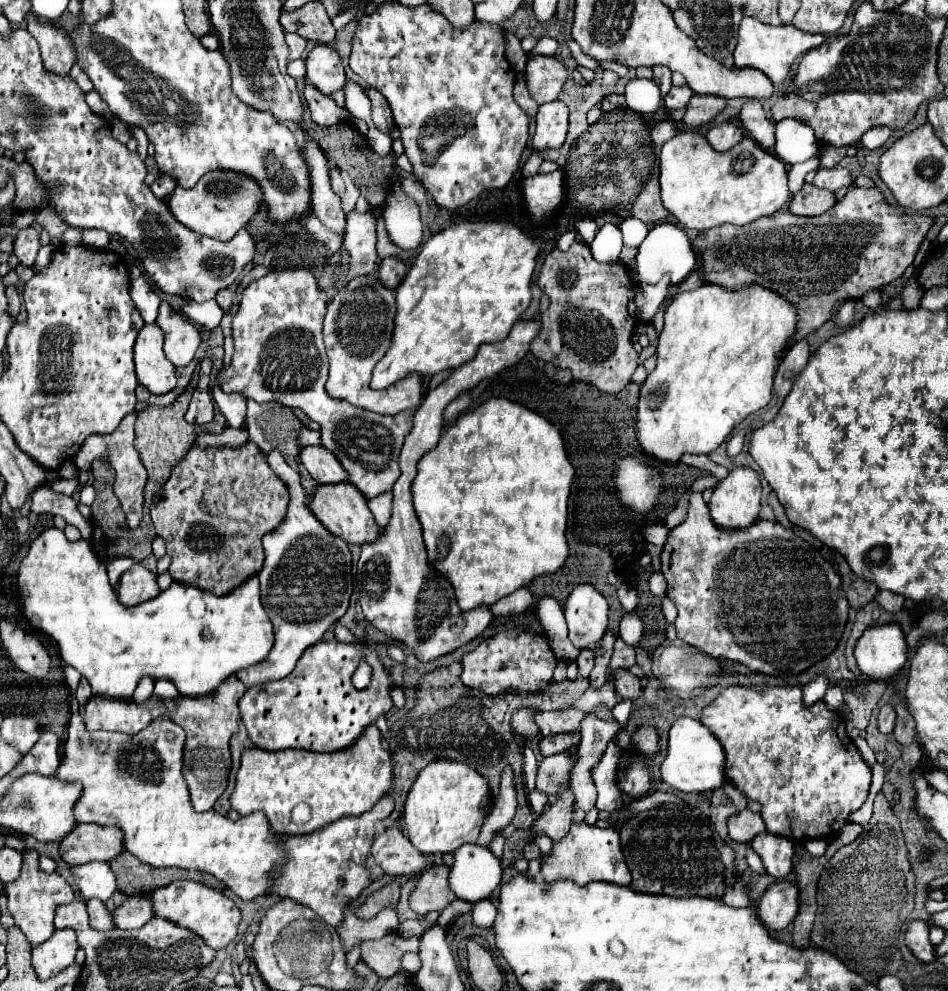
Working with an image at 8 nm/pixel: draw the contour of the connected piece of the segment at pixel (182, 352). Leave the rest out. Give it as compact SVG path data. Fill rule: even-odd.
M166 301L160 303L156 323L164 331L164 353L172 365L188 365L202 343L200 329L184 315L174 311Z

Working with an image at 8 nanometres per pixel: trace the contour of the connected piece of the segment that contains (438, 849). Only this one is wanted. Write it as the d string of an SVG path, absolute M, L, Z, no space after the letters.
M450 759L432 761L418 773L406 797L402 819L406 823L410 843L426 855L444 855L464 843L474 843L484 823L484 815L490 811L488 805L482 805L488 791L488 781L466 763Z

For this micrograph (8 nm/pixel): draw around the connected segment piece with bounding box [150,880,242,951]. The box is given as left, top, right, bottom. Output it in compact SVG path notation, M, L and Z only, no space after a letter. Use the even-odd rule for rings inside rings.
M179 880L152 891L150 899L154 899L154 915L172 919L174 923L180 923L182 927L188 927L190 931L200 935L208 947L212 947L216 951L224 949L226 945L230 945L236 939L236 931L242 921L242 913L236 907L236 903L218 889L210 889L202 883L192 880Z

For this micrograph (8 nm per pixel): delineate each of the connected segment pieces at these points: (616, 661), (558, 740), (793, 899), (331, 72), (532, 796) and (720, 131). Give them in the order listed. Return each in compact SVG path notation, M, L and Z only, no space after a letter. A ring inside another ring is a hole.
M620 637L616 639L616 645L614 645L614 655L612 655L612 661L610 661L610 671L618 669L618 667L626 667L630 669L634 663L636 663L636 653L634 653L634 647L632 645L626 645Z
M552 735L552 737L542 737L538 743L538 749L546 757L546 755L562 753L572 745L578 745L578 741L580 741L580 735Z
M780 879L766 889L758 901L758 915L770 931L780 931L790 925L800 907L800 889L798 883Z
M316 45L306 59L306 77L324 95L338 91L346 81L342 57L338 55L338 51L328 45Z
M532 791L532 793L528 793L528 803L530 803L532 811L536 811L536 813L540 815L542 811L546 811L550 799L548 799L548 795L542 793L542 791Z
M724 121L724 123L714 125L706 137L708 137L708 143L716 151L728 151L736 143L740 143L740 139L744 137L744 131L738 121Z

